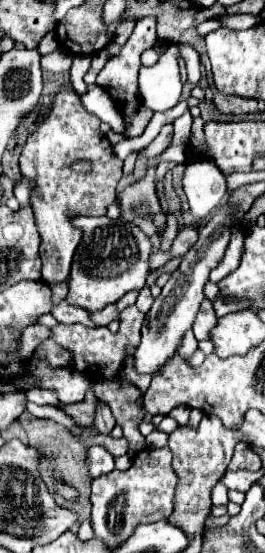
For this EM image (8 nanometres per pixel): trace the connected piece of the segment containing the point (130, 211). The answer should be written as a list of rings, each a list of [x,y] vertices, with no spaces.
[[[149,171],[143,179],[129,185],[117,199],[121,203],[121,219],[131,221],[133,225],[145,229],[145,233],[151,237],[153,233],[159,233],[165,229],[165,215],[161,211],[161,205],[155,195],[155,177],[153,171]]]

